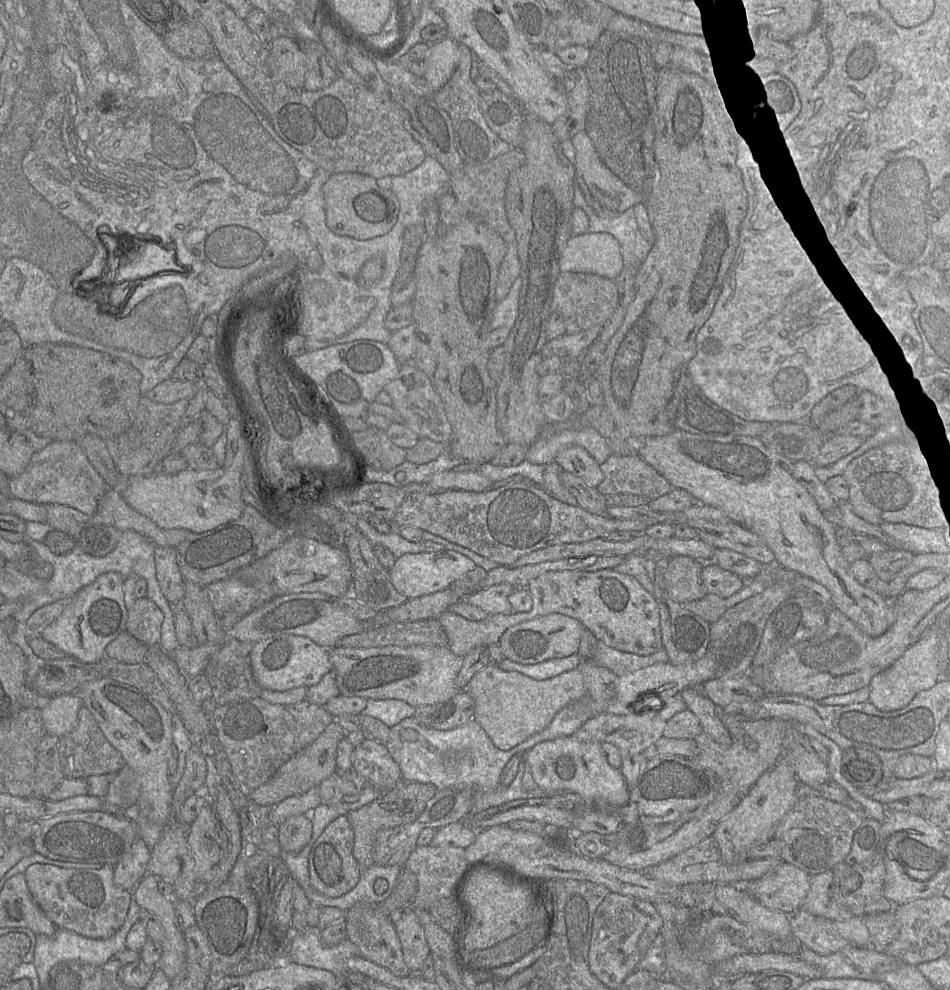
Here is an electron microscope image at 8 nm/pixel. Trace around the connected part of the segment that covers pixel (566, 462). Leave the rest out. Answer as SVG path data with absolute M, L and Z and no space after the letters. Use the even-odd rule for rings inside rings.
M573 445L563 449L559 452L554 462L563 471L579 477L590 487L597 488L603 481L600 465L582 446Z

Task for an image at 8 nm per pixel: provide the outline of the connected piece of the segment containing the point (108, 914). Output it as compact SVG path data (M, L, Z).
M34 863L28 866L24 876L34 901L58 928L87 938L106 939L117 932L125 921L132 894L115 884L112 866L62 868Z

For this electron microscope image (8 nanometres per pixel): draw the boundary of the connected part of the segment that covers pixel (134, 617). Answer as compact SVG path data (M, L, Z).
M147 597L137 598L128 609L126 630L147 646L159 645L163 612Z

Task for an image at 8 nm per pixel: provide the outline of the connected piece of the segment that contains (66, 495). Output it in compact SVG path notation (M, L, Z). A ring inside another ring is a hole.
M53 441L42 450L35 451L24 472L9 479L9 492L13 498L44 505L65 505L88 516L96 513L98 503L106 489L104 480L91 465L76 441Z

